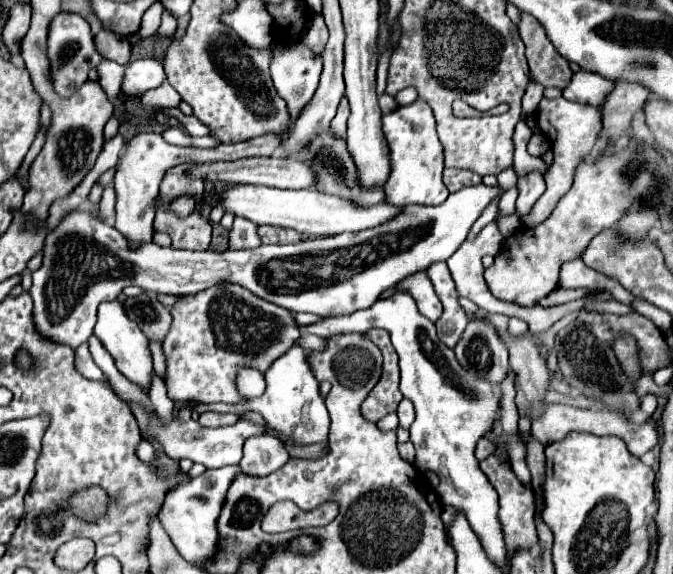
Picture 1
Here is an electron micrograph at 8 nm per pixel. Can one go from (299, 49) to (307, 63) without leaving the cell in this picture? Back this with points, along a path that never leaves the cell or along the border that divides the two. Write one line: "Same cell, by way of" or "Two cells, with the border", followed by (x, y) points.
Same cell, by way of (302, 63)

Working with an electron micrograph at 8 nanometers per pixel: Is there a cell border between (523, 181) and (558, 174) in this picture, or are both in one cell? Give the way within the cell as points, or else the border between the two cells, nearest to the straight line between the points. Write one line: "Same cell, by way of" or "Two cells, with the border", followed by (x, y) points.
Two cells, with the border (521, 219), (532, 211), (534, 204), (546, 191), (547, 186), (544, 175)

